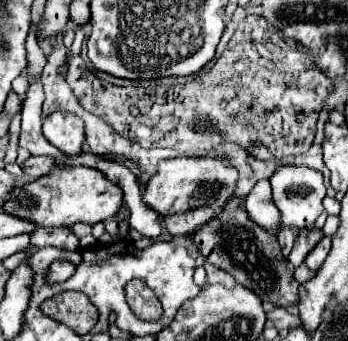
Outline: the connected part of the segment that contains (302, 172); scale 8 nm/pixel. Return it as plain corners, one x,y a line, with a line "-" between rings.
280,166
270,178
272,184
272,202
280,210
280,228
308,228
322,214
322,198
326,196
326,188
322,182
322,174
310,168
298,166

